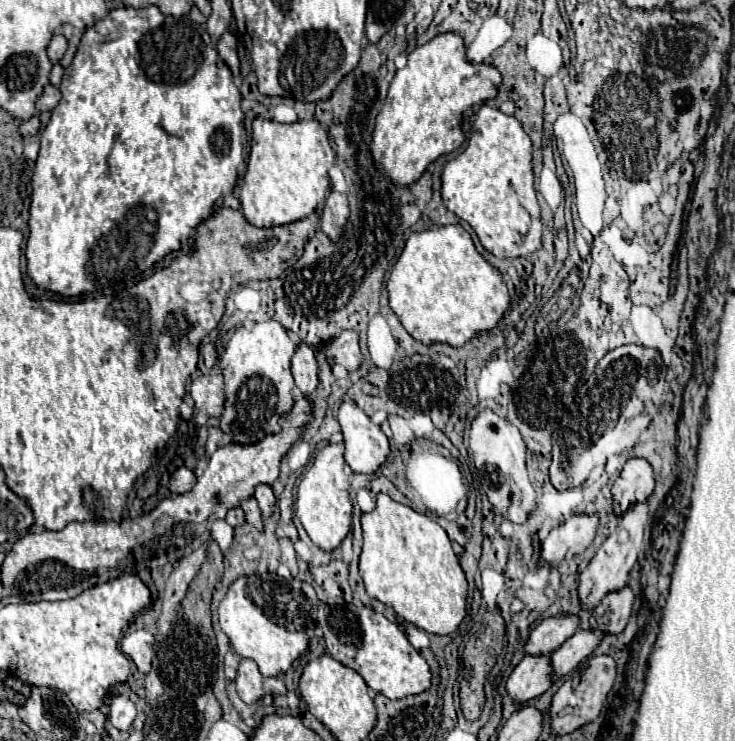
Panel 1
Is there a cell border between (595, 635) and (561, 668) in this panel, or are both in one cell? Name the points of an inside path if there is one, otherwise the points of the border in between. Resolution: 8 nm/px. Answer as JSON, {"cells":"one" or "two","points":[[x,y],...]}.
{"cells":"one","points":[[579,654]]}

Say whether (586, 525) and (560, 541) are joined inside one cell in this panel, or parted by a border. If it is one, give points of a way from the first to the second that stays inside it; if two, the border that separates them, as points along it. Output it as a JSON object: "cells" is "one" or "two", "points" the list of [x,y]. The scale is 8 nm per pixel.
{"cells":"one","points":[[573,537]]}

